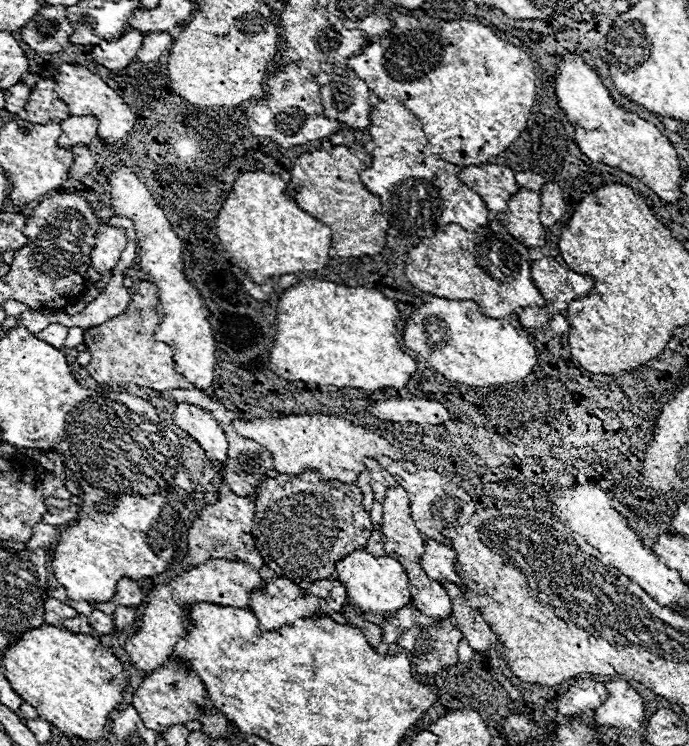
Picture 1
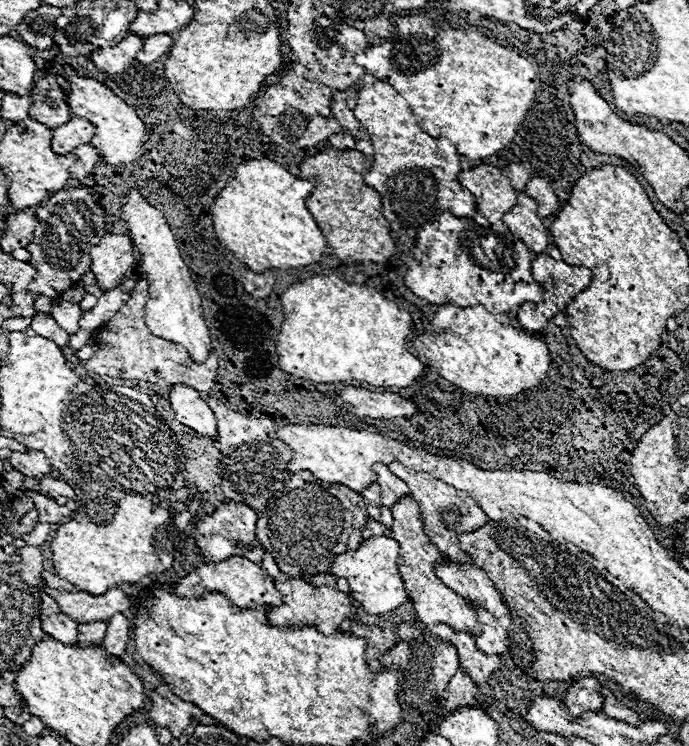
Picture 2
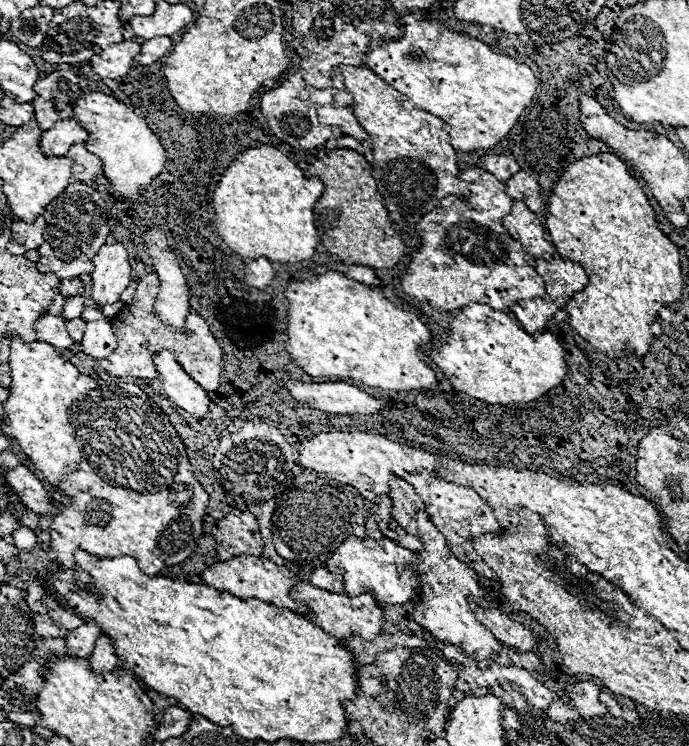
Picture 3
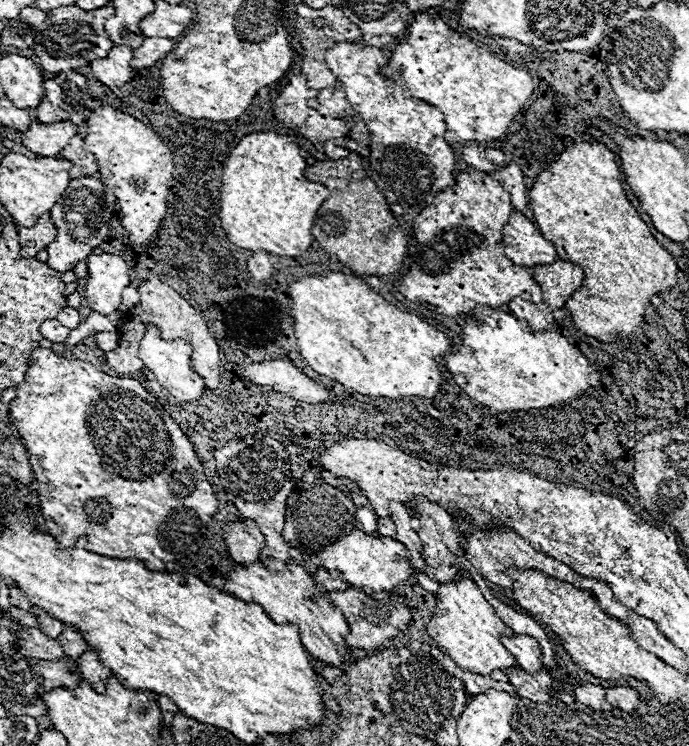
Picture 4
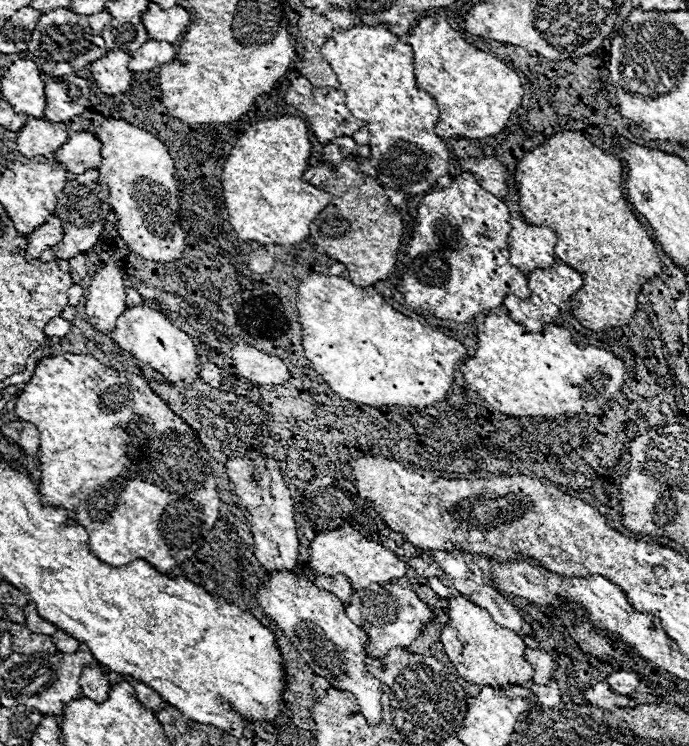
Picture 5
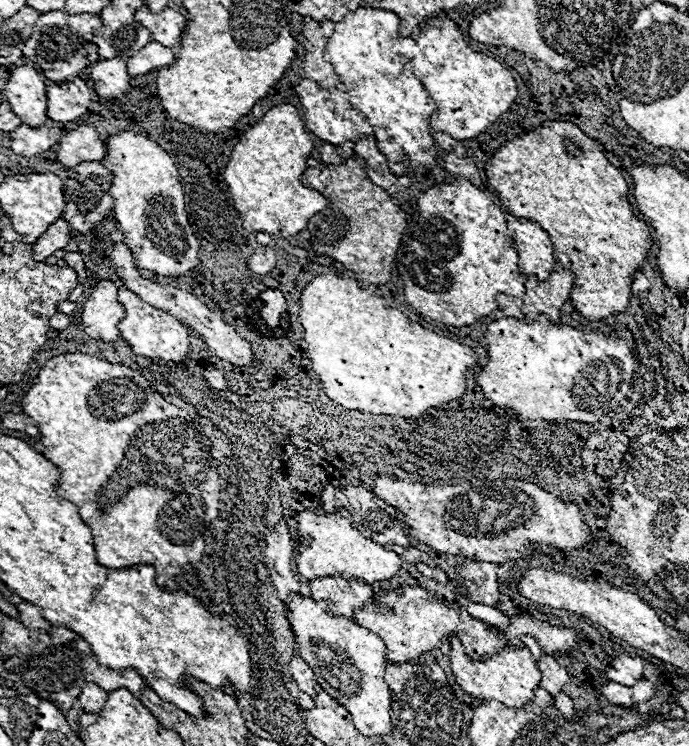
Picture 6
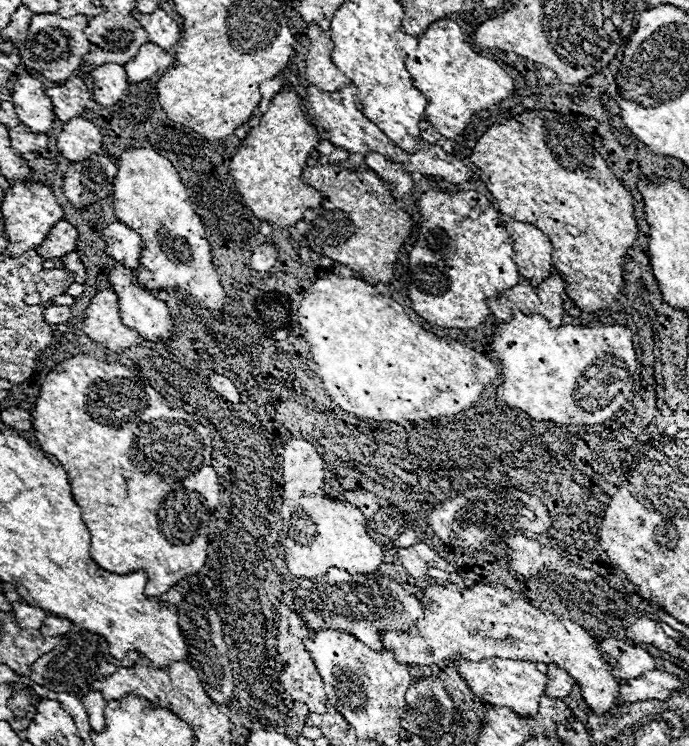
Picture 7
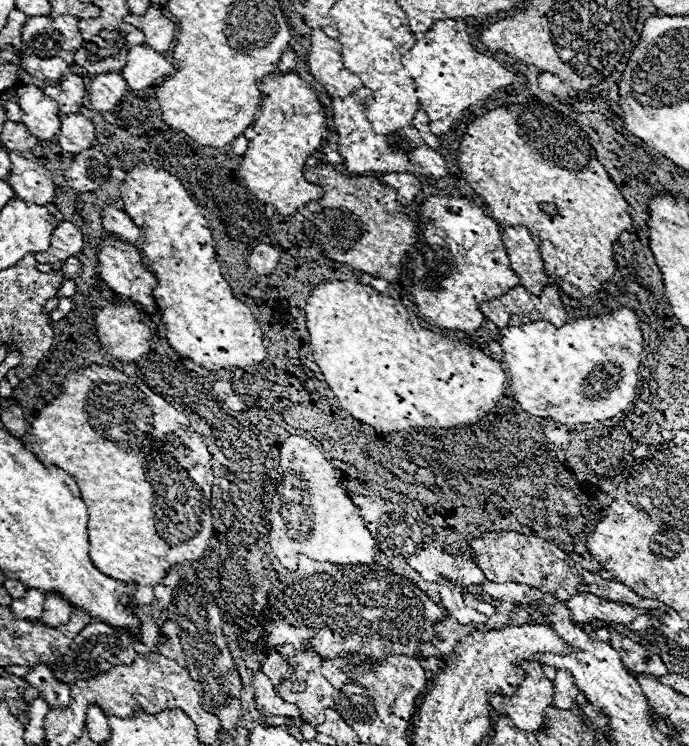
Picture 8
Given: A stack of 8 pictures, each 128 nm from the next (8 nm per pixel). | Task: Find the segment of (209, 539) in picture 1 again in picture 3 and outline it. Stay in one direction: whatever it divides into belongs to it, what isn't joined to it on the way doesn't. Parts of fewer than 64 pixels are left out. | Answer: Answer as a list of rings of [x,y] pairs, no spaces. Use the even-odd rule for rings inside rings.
[[[234,510],[218,522],[218,560],[228,562],[236,556],[260,556],[262,554],[262,534],[258,520],[250,512]]]

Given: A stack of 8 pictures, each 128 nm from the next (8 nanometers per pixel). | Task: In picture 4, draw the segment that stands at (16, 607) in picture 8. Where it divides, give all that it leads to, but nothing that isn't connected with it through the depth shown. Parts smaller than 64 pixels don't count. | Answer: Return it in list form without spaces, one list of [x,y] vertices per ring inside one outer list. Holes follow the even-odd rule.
[[[32,606],[30,610],[32,614],[36,614],[36,620],[40,622],[40,630],[44,630],[44,634],[48,634],[48,638],[56,638],[66,626],[60,622],[60,620],[54,620],[52,616],[48,616],[42,608],[38,606]]]

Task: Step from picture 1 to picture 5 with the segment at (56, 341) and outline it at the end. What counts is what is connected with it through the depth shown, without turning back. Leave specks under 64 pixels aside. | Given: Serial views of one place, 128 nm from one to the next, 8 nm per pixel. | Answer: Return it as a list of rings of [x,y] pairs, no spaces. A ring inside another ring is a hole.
[[[56,316],[56,318],[52,318],[46,324],[44,332],[46,332],[46,336],[66,336],[70,332],[70,322],[64,320],[64,318],[60,318],[60,316]]]

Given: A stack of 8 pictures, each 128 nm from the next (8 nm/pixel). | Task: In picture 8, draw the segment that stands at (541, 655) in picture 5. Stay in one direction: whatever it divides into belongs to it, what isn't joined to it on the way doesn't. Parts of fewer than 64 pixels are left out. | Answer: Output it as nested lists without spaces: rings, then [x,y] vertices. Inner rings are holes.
[[[558,670],[554,678],[554,706],[556,708],[572,708],[580,690],[574,686],[574,678],[568,670]]]

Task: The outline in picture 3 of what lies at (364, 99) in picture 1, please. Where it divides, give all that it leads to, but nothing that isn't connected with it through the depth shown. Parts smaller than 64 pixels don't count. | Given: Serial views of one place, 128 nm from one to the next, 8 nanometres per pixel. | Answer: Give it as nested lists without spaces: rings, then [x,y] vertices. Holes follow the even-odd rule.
[[[338,108],[338,126],[342,128],[344,134],[356,138],[358,142],[368,140],[368,134],[366,134],[366,130],[360,126],[360,122],[358,122],[358,118],[354,116],[352,108]]]

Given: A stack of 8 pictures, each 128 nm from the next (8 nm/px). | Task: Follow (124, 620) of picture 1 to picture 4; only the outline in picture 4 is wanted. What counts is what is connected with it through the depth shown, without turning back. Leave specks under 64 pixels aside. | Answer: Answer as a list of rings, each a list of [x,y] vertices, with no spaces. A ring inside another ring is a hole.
[[[88,650],[84,656],[80,656],[80,674],[82,674],[82,680],[88,682],[96,692],[104,692],[106,682],[112,676],[112,672],[100,662],[94,650]]]

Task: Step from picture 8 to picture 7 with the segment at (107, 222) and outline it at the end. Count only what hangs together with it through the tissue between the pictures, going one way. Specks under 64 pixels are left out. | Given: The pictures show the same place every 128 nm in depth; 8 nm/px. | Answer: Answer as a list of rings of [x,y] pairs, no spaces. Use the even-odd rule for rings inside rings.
[[[112,222],[104,228],[104,240],[108,244],[106,254],[116,262],[124,262],[134,272],[138,270],[138,254],[140,254],[140,236],[124,226],[122,222]]]

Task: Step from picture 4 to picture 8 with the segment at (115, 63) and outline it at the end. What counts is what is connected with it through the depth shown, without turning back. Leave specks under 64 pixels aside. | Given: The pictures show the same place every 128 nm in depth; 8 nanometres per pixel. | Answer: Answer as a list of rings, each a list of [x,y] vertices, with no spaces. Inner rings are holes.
[[[108,72],[108,74],[98,74],[92,78],[92,84],[88,88],[90,96],[90,106],[94,112],[110,112],[124,92],[128,90],[128,84],[124,82],[120,72]]]

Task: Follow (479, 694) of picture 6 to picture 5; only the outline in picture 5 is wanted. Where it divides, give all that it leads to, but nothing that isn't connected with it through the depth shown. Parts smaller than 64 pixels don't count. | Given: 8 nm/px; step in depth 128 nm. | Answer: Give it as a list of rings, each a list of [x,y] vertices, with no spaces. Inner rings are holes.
[[[466,596],[448,598],[448,624],[440,634],[440,642],[444,644],[444,652],[454,664],[460,678],[480,688],[506,688],[506,686],[524,686],[532,682],[534,668],[524,658],[526,642],[508,628],[498,626],[492,616],[472,604]]]

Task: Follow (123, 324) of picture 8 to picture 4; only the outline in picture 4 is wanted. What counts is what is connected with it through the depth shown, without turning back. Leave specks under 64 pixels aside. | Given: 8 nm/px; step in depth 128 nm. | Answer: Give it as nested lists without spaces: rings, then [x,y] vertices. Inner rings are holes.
[[[90,254],[88,256],[88,308],[110,316],[118,310],[122,290],[130,286],[128,264],[116,254]]]

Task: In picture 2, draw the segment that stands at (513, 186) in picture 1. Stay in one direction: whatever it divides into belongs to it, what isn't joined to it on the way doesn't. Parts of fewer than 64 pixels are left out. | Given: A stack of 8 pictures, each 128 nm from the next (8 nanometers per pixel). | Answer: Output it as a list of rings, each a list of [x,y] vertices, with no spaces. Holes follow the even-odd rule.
[[[488,164],[460,172],[458,180],[476,198],[476,214],[474,218],[456,218],[444,210],[418,230],[416,248],[410,248],[404,258],[408,268],[404,276],[406,288],[430,304],[454,304],[460,308],[482,304],[492,314],[506,314],[508,308],[524,302],[542,302],[544,288],[536,284],[530,268],[534,254],[502,222],[504,210],[508,212],[516,204],[516,190],[510,180],[500,168]]]

